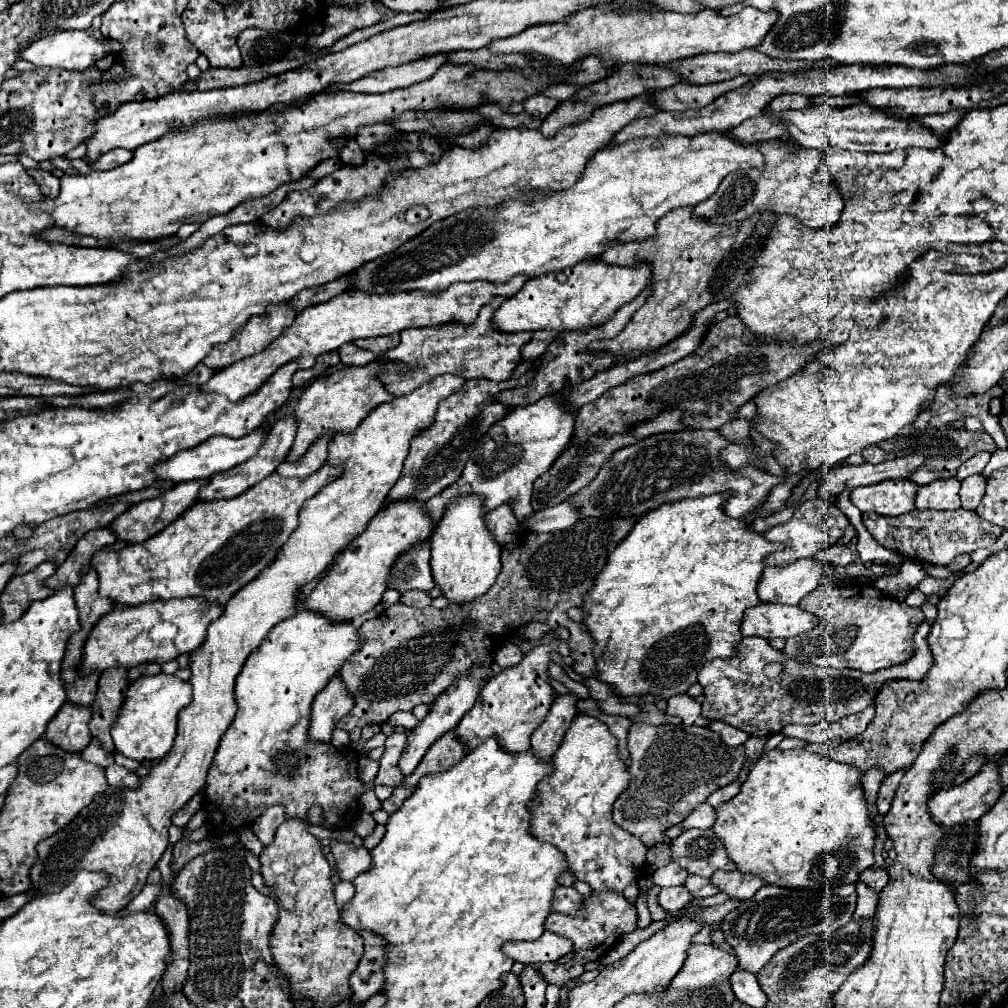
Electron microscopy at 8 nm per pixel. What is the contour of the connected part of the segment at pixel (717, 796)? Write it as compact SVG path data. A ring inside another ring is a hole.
M732 782L732 784L728 784L728 786L724 786L724 788L716 790L716 792L712 792L712 796L706 800L706 804L710 804L712 808L718 808L720 804L732 800L738 794L738 790L740 790L740 784Z

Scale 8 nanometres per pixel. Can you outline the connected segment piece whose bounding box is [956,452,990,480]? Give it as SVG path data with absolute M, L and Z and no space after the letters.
M978 452L974 458L970 458L968 462L964 462L964 464L960 466L960 472L956 474L956 478L962 480L962 478L966 478L966 476L980 474L980 472L984 470L984 466L988 464L988 460L990 460L990 452Z

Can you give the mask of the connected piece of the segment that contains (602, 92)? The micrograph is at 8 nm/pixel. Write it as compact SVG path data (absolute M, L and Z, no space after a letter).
M620 66L620 70L612 72L608 78L600 80L600 82L594 82L590 86L584 86L580 90L576 90L576 94L566 100L566 102L560 102L558 108L542 122L542 126L538 128L542 132L542 136L546 138L552 138L556 132L560 132L562 128L566 126L574 126L574 124L580 124L580 122L586 122L592 112L600 106L606 106L606 104L612 104L612 102L620 102L620 100L632 100L644 92L654 92L654 90L662 90L662 88L668 88L672 84L678 84L680 78L664 68L664 66Z

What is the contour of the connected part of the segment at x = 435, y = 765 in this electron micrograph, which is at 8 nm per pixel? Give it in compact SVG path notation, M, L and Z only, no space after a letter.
M450 730L446 732L442 738L438 738L430 748L428 752L424 754L422 762L418 764L418 768L414 770L412 776L408 776L406 784L408 786L416 786L418 780L426 774L432 774L432 772L442 772L442 770L448 770L450 766L454 766L456 762L460 762L466 754L466 746L458 740L456 732Z

